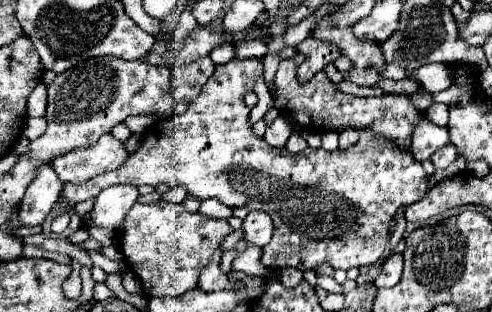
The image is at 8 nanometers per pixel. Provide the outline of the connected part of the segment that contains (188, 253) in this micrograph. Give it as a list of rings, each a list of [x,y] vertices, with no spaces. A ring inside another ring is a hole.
[[[164,199],[148,205],[134,203],[120,227],[120,249],[126,263],[132,265],[134,273],[140,277],[146,295],[182,295],[198,285],[202,267],[210,261],[214,249],[220,247],[228,233],[232,233],[232,229],[226,219],[190,213],[184,205],[174,205]],[[154,271],[158,271],[158,275],[154,275]]]

